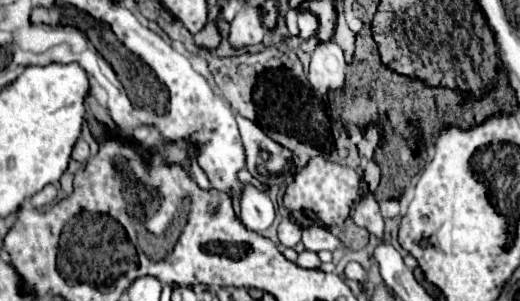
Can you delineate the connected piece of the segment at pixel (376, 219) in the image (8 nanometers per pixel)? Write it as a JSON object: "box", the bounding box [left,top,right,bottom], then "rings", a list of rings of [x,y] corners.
{"box":[352,194,384,236],"rings":[[[372,194],[364,196],[356,204],[354,214],[352,214],[352,220],[354,220],[354,224],[366,228],[368,232],[372,232],[376,236],[382,236],[382,232],[384,232],[384,220],[382,220],[382,214],[380,214],[380,206],[374,200]]]}

